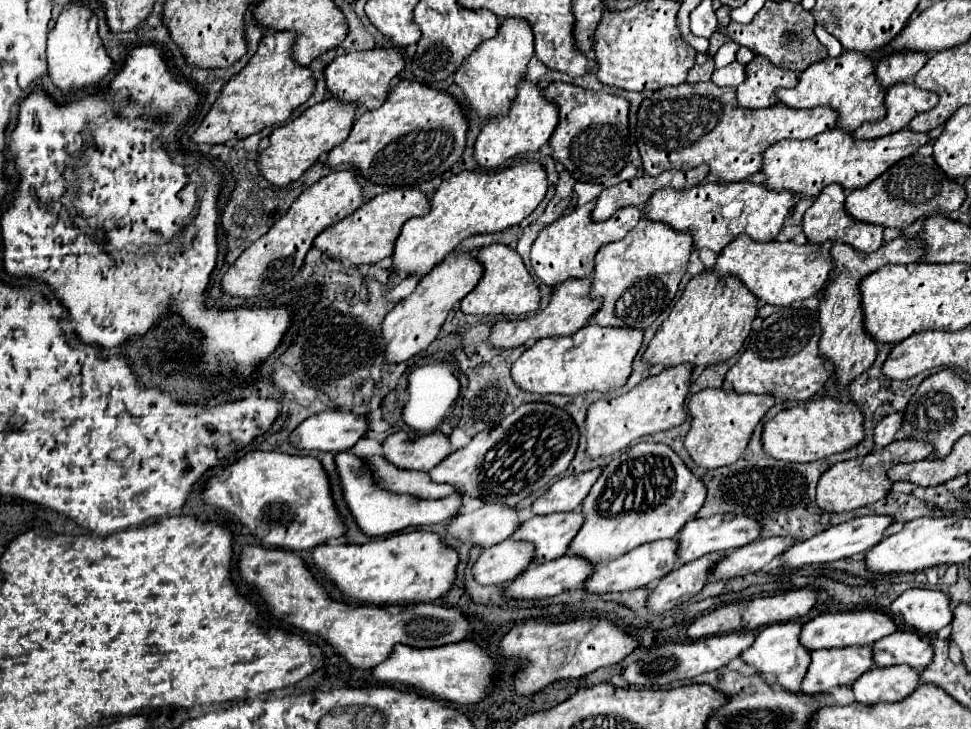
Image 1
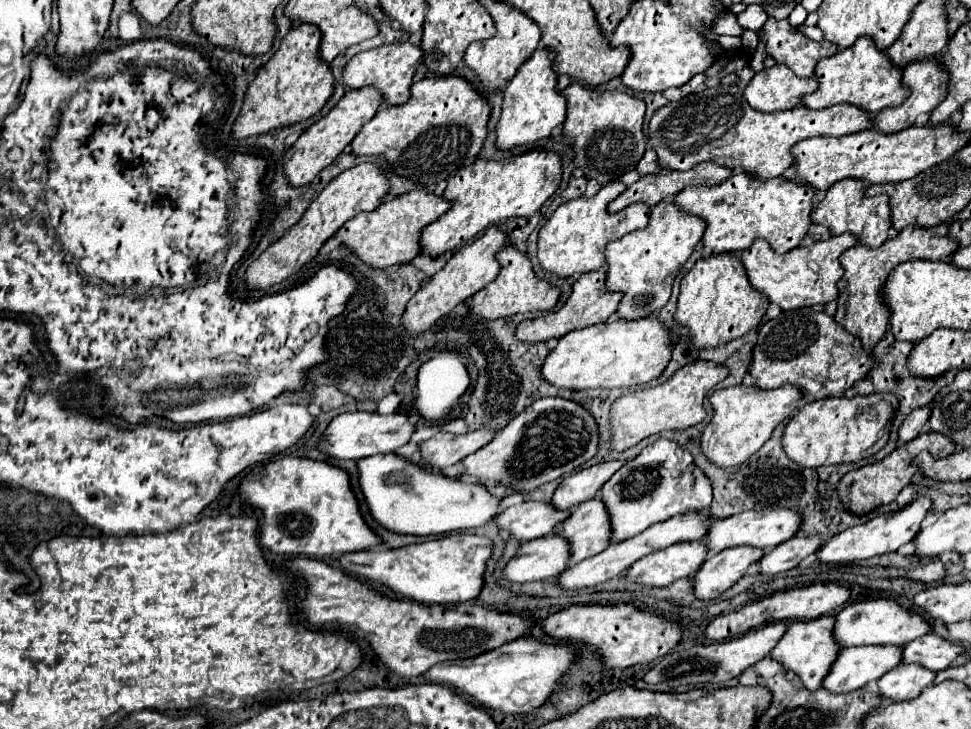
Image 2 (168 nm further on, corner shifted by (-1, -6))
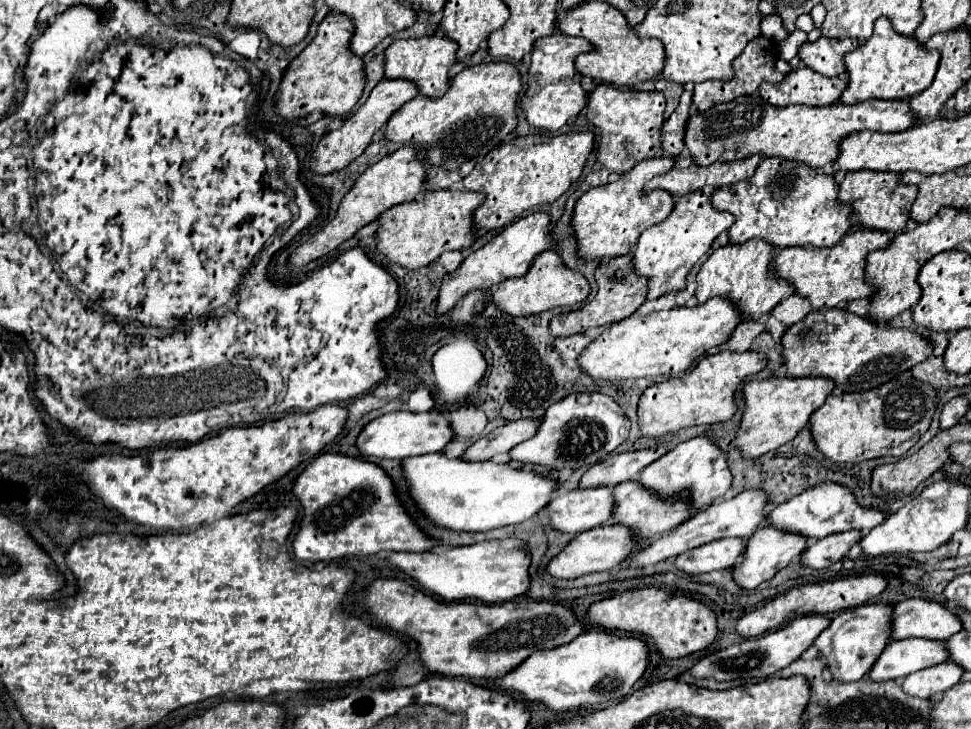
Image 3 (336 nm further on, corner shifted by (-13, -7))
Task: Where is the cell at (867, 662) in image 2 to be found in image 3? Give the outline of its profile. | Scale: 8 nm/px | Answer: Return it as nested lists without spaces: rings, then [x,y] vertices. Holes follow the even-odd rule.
[[[901,639],[887,645],[885,653],[875,661],[873,671],[867,673],[873,681],[903,679],[909,673],[939,665],[949,659],[943,641],[935,639]]]

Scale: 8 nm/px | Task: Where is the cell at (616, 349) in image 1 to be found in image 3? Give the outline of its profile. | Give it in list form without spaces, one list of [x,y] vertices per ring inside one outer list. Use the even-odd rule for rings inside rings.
[[[713,297],[697,307],[675,307],[645,317],[627,317],[605,329],[581,353],[581,367],[595,379],[631,379],[655,375],[679,375],[703,353],[725,345],[743,321],[737,305],[727,297]]]

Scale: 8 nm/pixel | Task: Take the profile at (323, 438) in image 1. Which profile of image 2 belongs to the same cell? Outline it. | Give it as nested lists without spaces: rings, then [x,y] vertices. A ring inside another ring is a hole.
[[[345,412],[335,416],[327,424],[323,436],[317,442],[317,450],[337,460],[359,460],[373,454],[381,454],[381,452],[393,452],[395,448],[409,442],[413,430],[415,426],[409,422],[405,414],[379,416],[375,412],[351,412],[351,414]]]

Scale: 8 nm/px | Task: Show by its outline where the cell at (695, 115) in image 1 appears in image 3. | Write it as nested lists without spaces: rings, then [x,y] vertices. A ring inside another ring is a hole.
[[[759,93],[755,95],[745,95],[745,97],[737,97],[731,103],[721,103],[715,105],[713,109],[705,111],[705,113],[695,113],[691,115],[689,123],[687,123],[687,131],[685,131],[685,145],[691,151],[691,157],[695,159],[697,165],[711,165],[715,161],[737,161],[737,159],[745,159],[751,155],[765,155],[765,157],[785,157],[785,159],[795,159],[795,161],[803,161],[813,169],[819,169],[827,163],[833,163],[837,159],[837,147],[841,143],[843,137],[869,129],[869,131],[885,131],[885,133],[893,133],[893,131],[907,131],[909,127],[913,127],[919,119],[913,115],[913,111],[909,109],[909,99],[867,99],[865,103],[855,103],[855,105],[843,105],[843,103],[835,103],[835,105],[827,105],[827,107],[807,107],[807,105],[789,105],[789,107],[775,107],[769,105],[761,99]]]

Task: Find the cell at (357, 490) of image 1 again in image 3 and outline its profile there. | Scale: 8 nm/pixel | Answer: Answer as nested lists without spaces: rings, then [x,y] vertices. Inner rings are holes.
[[[443,453],[407,457],[403,471],[411,487],[411,497],[423,515],[441,527],[455,531],[489,531],[535,517],[549,505],[557,479],[537,471],[515,469],[509,463],[471,463],[465,459],[447,457]]]

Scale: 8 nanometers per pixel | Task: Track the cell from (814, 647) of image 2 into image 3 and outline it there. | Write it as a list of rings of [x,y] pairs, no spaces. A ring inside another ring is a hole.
[[[871,603],[855,609],[845,609],[835,615],[829,629],[817,637],[813,647],[821,651],[821,657],[827,661],[833,679],[839,681],[859,681],[863,679],[883,649],[891,643],[891,625],[893,625],[893,609],[889,603]]]

